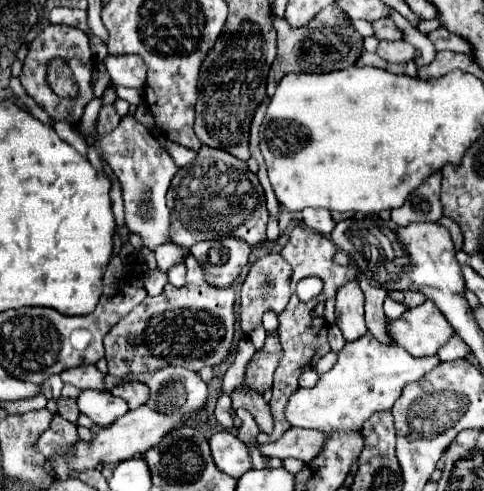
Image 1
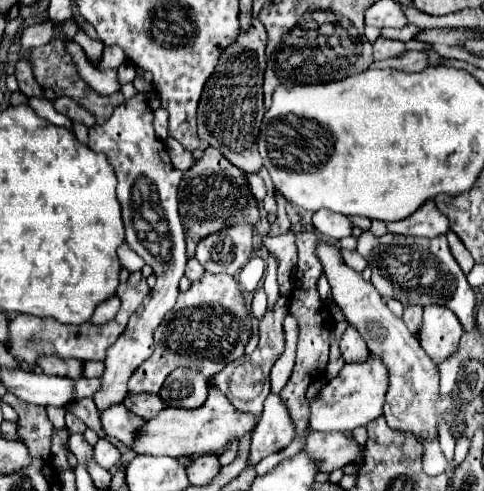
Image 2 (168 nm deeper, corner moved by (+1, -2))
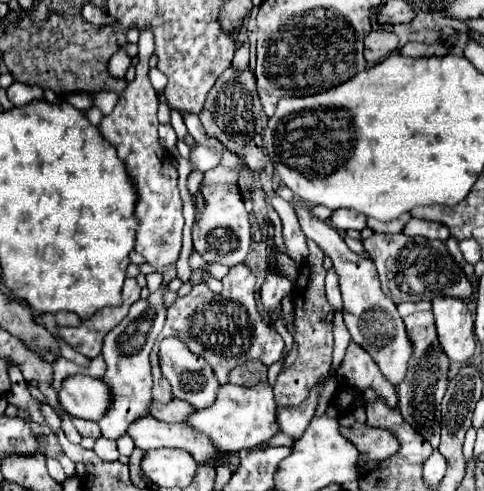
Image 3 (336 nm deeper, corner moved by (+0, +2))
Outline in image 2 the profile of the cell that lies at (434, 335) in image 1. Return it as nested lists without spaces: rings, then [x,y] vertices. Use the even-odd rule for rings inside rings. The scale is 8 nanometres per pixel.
[[[425,305],[417,339],[433,363],[439,363],[443,357],[451,355],[451,349],[459,343],[461,333],[463,327],[451,311],[441,305]]]

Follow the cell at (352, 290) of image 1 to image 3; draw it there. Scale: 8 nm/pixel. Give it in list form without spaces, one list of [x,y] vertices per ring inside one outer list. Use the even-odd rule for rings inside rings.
[[[356,343],[348,345],[346,357],[336,373],[336,379],[344,385],[354,385],[358,389],[372,389],[376,397],[384,399],[390,409],[398,407],[398,395],[394,385],[382,375],[370,353],[360,349],[360,345]]]

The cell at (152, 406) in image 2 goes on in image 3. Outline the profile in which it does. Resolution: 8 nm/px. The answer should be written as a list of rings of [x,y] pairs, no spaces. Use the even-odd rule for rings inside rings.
[[[174,399],[172,403],[168,405],[160,405],[160,403],[152,403],[152,415],[160,421],[166,421],[166,423],[184,423],[196,409],[186,403],[186,401],[180,401],[180,399]]]

